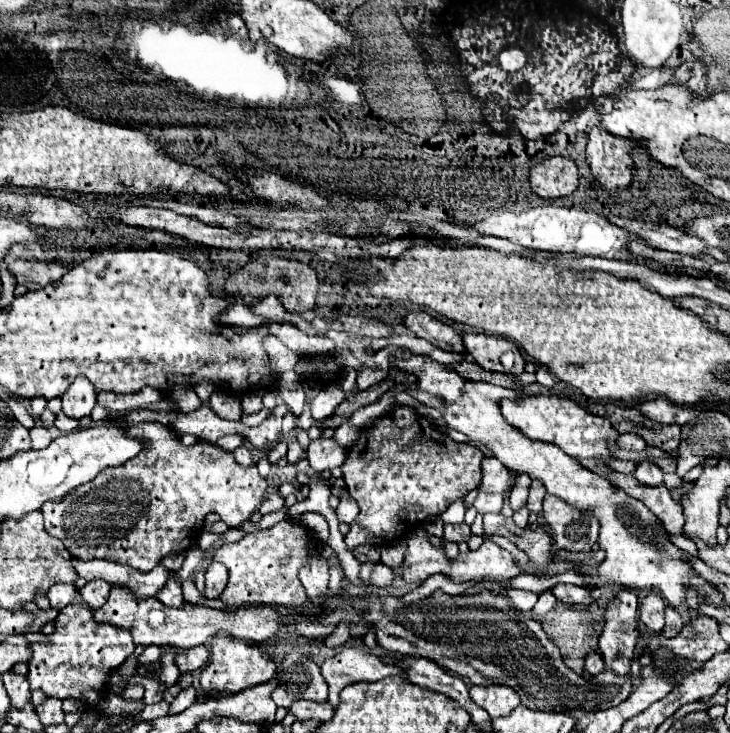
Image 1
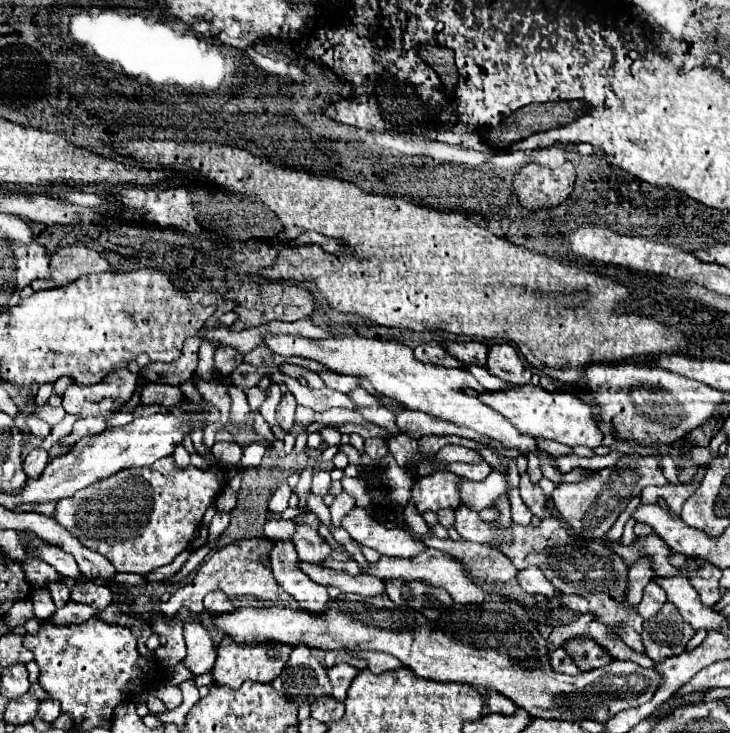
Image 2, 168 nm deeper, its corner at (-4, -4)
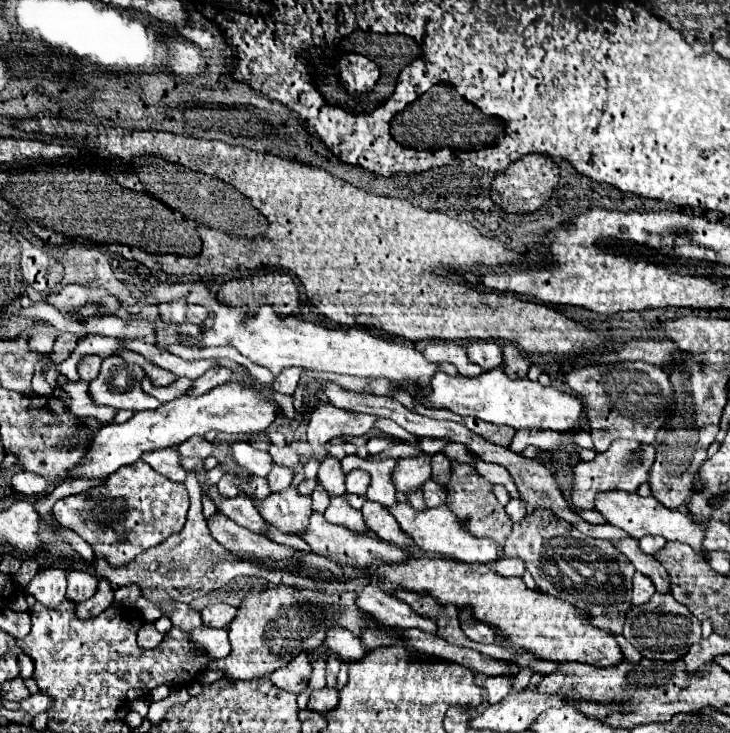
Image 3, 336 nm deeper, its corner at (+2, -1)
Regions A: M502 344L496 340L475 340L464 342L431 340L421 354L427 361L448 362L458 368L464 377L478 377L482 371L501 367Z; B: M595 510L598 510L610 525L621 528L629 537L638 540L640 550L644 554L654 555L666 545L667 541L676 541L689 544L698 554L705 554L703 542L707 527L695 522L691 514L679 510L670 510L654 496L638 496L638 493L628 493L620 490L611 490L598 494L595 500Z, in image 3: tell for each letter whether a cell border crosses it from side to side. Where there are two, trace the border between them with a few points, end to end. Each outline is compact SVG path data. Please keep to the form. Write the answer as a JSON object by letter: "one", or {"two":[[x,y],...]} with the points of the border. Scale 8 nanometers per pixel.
{"A":{"two":[[466,344],[466,356],[482,370]]},"B":{"two":[[638,540],[643,535],[650,534],[660,536],[666,541]]}}

